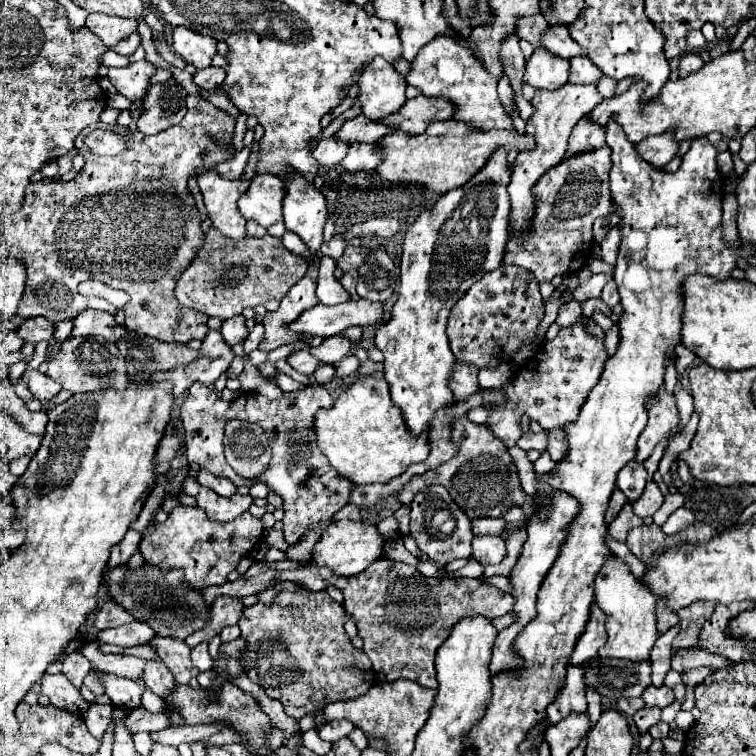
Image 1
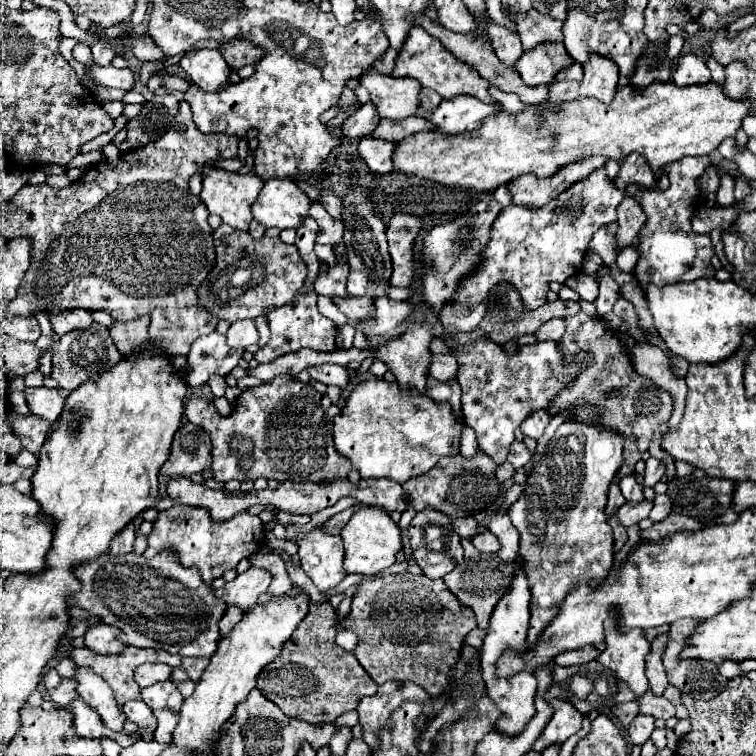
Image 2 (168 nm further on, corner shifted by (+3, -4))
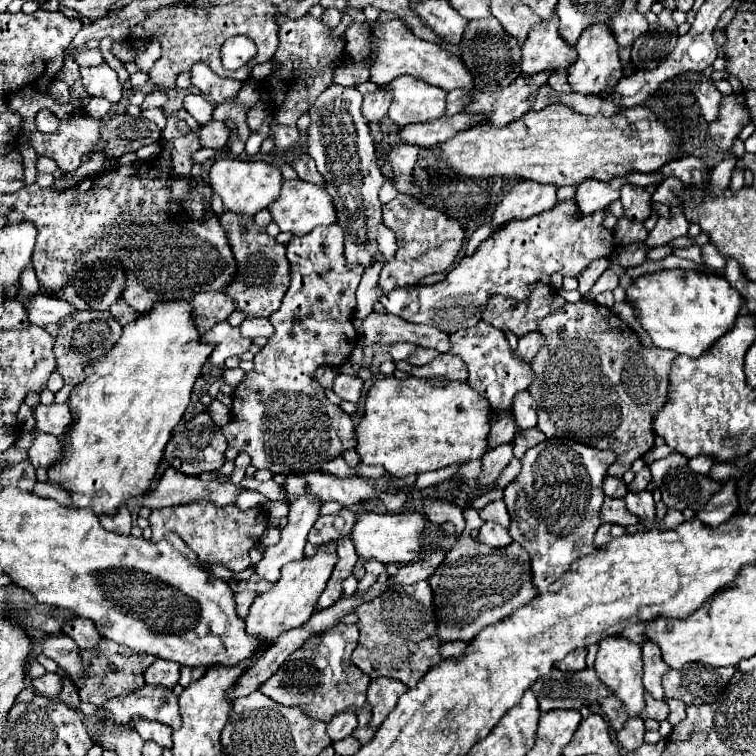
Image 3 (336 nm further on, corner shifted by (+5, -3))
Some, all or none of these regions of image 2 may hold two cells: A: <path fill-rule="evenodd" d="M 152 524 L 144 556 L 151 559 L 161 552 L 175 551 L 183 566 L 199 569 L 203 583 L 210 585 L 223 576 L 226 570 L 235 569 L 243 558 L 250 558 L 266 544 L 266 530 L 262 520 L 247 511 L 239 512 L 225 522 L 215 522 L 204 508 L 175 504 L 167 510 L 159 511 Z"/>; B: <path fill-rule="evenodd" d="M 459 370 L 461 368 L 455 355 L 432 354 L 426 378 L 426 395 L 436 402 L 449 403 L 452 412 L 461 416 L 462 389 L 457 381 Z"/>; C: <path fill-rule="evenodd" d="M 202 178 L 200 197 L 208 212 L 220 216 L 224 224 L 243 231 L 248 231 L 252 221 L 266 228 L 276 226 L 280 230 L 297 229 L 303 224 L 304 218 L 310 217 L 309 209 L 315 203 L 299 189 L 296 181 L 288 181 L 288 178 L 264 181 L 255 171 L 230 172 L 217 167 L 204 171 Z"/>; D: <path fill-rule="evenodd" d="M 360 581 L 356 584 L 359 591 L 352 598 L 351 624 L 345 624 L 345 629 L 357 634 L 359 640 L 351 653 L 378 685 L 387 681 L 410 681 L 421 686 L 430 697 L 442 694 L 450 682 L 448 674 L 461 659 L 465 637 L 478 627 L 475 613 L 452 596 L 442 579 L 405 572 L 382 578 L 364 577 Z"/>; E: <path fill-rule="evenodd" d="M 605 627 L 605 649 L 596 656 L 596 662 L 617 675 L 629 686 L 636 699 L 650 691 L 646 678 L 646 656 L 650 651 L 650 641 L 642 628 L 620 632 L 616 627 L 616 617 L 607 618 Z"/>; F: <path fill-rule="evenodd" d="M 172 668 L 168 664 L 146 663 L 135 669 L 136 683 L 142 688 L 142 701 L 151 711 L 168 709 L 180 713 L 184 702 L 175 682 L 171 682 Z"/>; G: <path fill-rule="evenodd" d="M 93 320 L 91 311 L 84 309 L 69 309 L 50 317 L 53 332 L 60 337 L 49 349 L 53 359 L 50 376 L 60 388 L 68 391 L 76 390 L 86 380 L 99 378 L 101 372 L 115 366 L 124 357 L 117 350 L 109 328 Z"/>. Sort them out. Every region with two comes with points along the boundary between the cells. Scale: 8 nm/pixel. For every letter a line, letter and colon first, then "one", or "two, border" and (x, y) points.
A: one
B: two, border (428, 375), (441, 381), (447, 381), (456, 377)
C: two, border (265, 181), (251, 206), (254, 220)
D: one
E: one
F: two, border (169, 681), (157, 681), (142, 689)
G: two, border (94, 321), (88, 327), (73, 329), (59, 336)

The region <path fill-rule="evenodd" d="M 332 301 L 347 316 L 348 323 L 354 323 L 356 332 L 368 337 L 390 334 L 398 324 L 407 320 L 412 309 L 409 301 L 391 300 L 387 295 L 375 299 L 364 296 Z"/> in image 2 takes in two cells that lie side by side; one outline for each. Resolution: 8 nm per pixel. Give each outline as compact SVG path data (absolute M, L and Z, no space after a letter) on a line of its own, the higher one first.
M387 295L374 299L372 318L366 322L354 323L355 330L370 336L390 334L398 324L407 320L412 306L409 301L396 301Z
M373 297L335 298L332 301L341 310L340 312L347 316L348 323L366 322L372 318Z

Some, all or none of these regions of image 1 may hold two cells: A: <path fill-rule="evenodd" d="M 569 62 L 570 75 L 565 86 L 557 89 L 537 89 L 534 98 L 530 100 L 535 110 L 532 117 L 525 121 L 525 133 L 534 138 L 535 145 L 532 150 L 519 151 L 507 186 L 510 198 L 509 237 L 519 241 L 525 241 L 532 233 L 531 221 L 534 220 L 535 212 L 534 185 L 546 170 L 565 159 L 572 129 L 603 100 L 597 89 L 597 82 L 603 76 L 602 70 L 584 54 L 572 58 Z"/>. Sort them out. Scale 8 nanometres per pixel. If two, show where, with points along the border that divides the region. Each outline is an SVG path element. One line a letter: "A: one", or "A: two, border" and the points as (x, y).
A: two, border (568, 83), (582, 84), (596, 84)

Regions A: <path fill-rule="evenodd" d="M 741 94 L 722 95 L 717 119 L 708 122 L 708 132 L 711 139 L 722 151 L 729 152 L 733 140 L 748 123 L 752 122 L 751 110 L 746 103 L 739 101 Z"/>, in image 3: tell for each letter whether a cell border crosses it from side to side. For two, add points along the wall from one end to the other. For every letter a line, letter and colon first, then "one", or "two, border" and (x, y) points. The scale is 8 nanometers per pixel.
A: one

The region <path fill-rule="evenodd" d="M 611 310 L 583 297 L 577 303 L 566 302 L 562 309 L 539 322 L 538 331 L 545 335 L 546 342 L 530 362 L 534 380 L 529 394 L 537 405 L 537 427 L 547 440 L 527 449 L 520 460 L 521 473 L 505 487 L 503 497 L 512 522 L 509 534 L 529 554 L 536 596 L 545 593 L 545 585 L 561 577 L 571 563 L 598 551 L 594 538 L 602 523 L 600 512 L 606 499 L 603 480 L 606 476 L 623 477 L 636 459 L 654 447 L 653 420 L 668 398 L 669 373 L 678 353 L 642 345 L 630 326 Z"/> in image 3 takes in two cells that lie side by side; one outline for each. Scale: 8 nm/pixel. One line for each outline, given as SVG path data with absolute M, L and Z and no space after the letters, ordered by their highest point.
M583 297L577 303L566 302L562 309L539 322L538 331L545 335L546 342L530 362L534 380L529 394L537 405L537 427L547 438L570 438L596 449L614 451L617 459L610 465L608 476L621 478L636 459L654 447L653 420L668 398L669 373L678 353L642 345L630 326L611 310Z
M547 438L546 441L527 449L525 455L520 460L522 464L521 473L511 481L504 489L503 502L506 505L506 509L509 513L511 519L511 526L509 526L509 534L513 538L513 542L517 542L519 546L529 554L530 558L530 572L532 572L532 584L536 592L536 596L540 596L545 593L545 585L553 583L553 579L561 577L563 573L567 571L567 567L571 567L571 563L575 563L580 557L588 556L588 554L595 554L598 548L594 545L595 532L599 529L601 525L600 512L603 506L603 501L606 499L604 495L602 484L606 476L608 476L608 470L610 470L610 465L614 464L617 459L617 454L614 451L596 449L595 447L590 447L590 445L585 445L584 443L579 443L570 438Z

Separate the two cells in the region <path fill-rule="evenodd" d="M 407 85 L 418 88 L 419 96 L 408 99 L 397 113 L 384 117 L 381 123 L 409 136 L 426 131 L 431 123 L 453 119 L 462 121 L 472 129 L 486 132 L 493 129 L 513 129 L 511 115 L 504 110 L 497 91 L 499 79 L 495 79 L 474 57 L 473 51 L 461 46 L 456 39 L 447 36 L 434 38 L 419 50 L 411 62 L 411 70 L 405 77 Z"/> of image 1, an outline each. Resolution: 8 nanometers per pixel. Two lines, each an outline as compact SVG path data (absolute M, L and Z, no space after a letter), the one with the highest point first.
M447 36L434 38L419 50L405 77L407 85L414 86L428 98L443 98L454 105L453 120L462 121L472 129L486 132L493 129L513 129L511 115L504 110L495 79L474 57L473 51Z
M420 93L408 99L397 113L384 117L381 123L393 127L409 136L417 136L426 131L431 123L452 119L454 105L443 98L428 98Z

